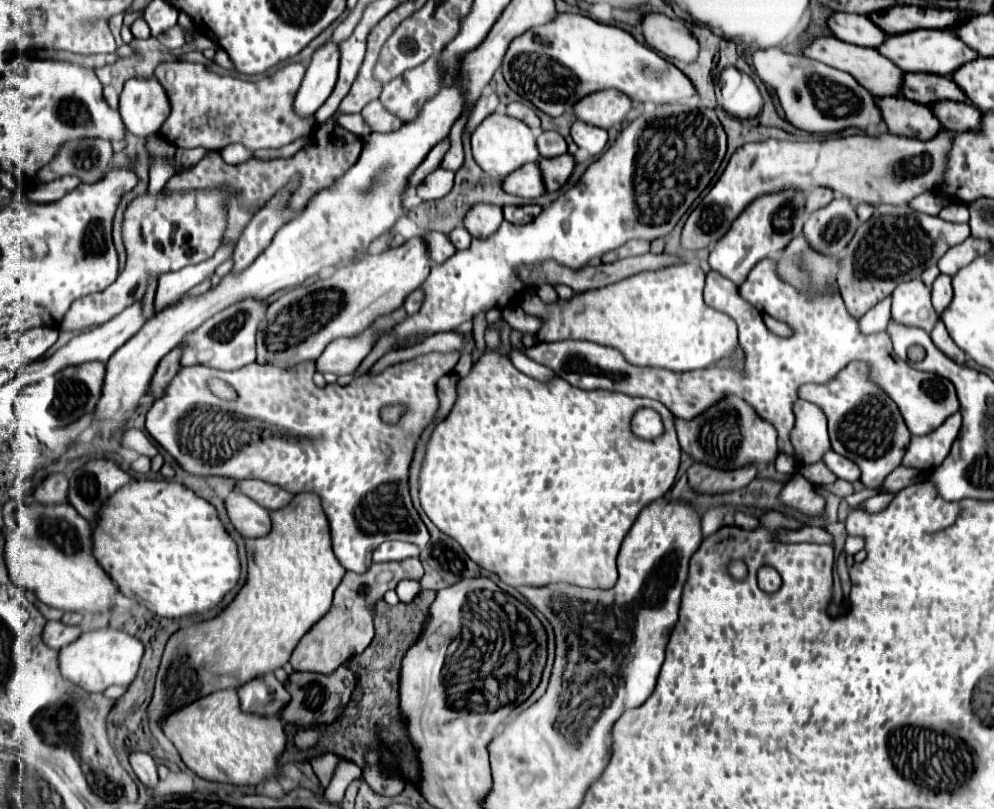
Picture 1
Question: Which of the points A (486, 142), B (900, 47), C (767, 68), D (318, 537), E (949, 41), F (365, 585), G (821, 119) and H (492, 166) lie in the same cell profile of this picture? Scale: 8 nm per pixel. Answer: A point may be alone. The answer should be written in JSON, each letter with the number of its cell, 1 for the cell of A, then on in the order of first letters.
{"A":1,"B":2,"C":3,"D":4,"E":2,"F":5,"G":3,"H":1}

